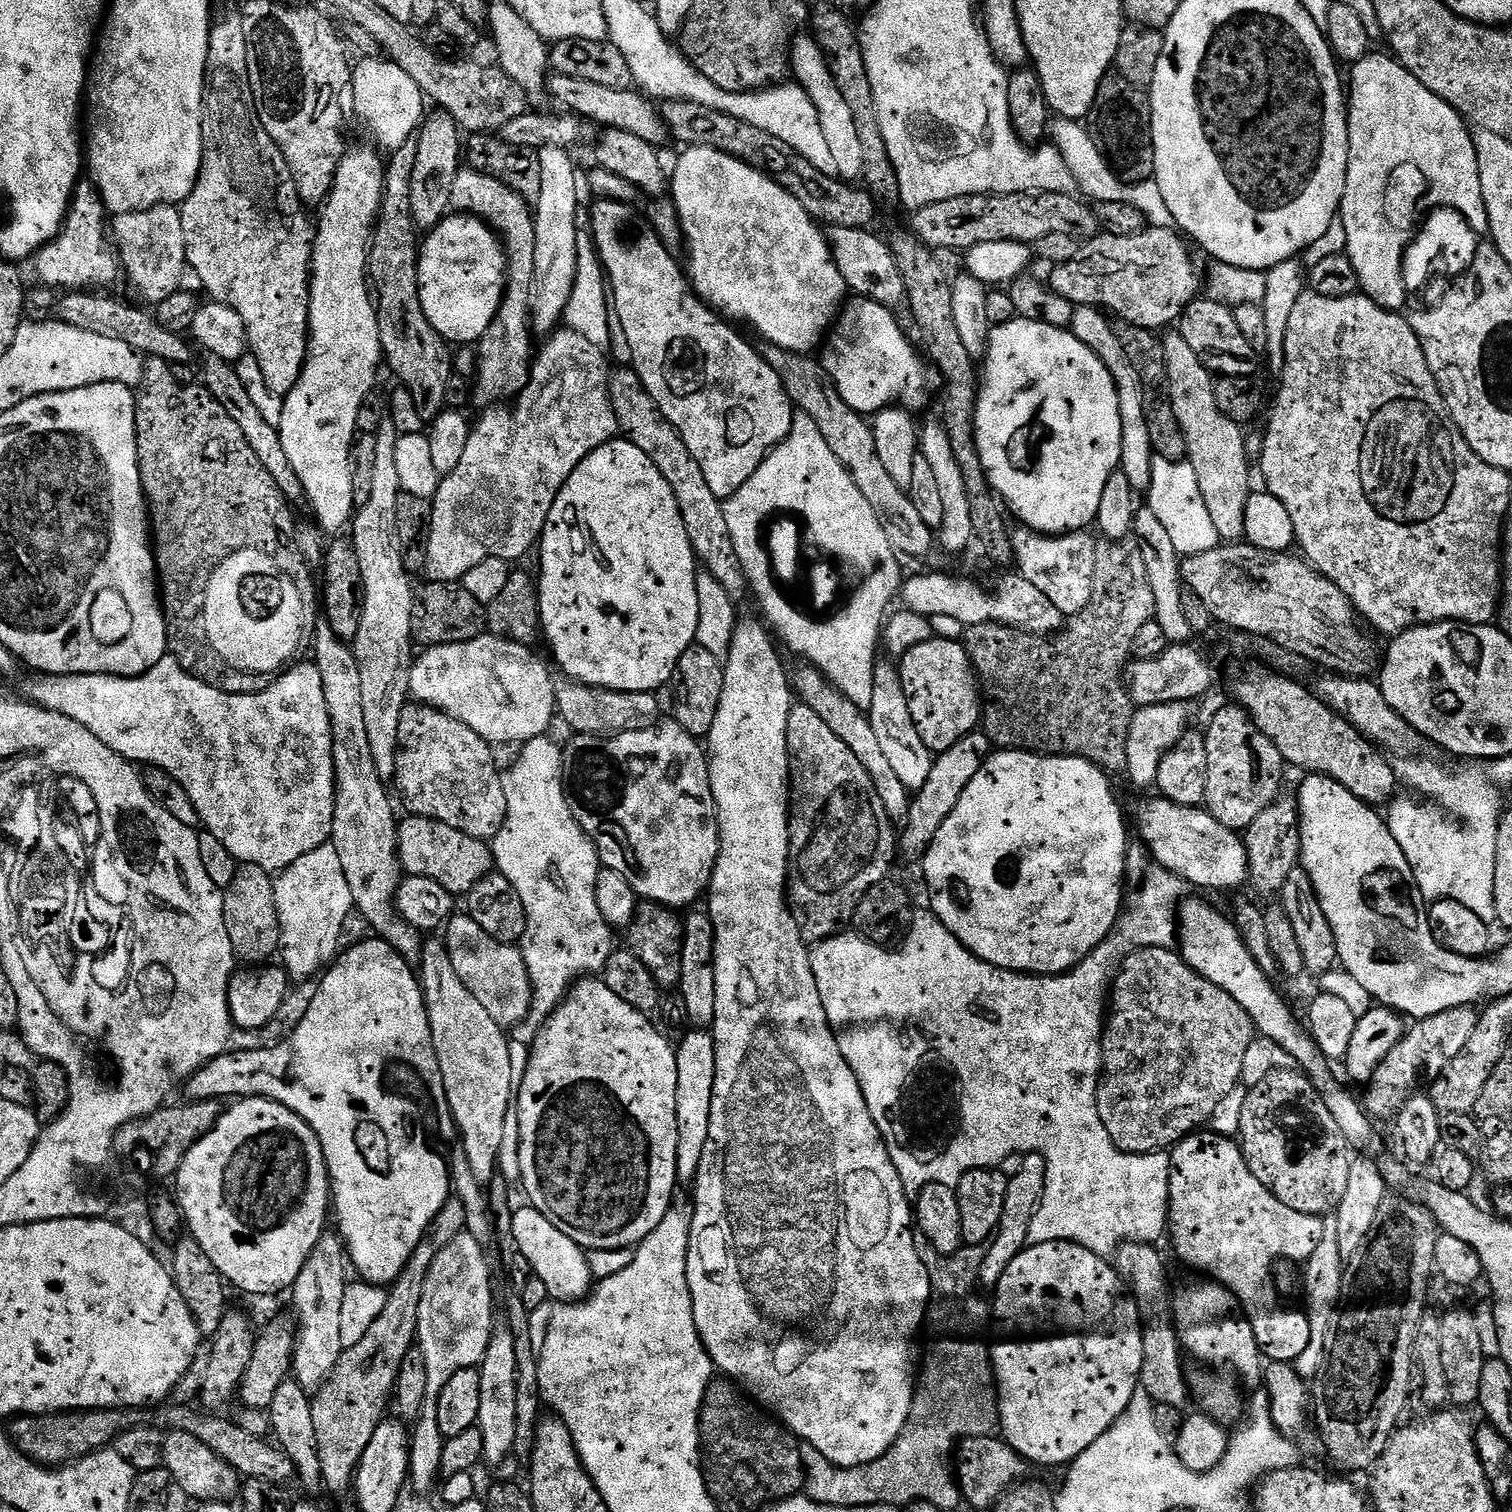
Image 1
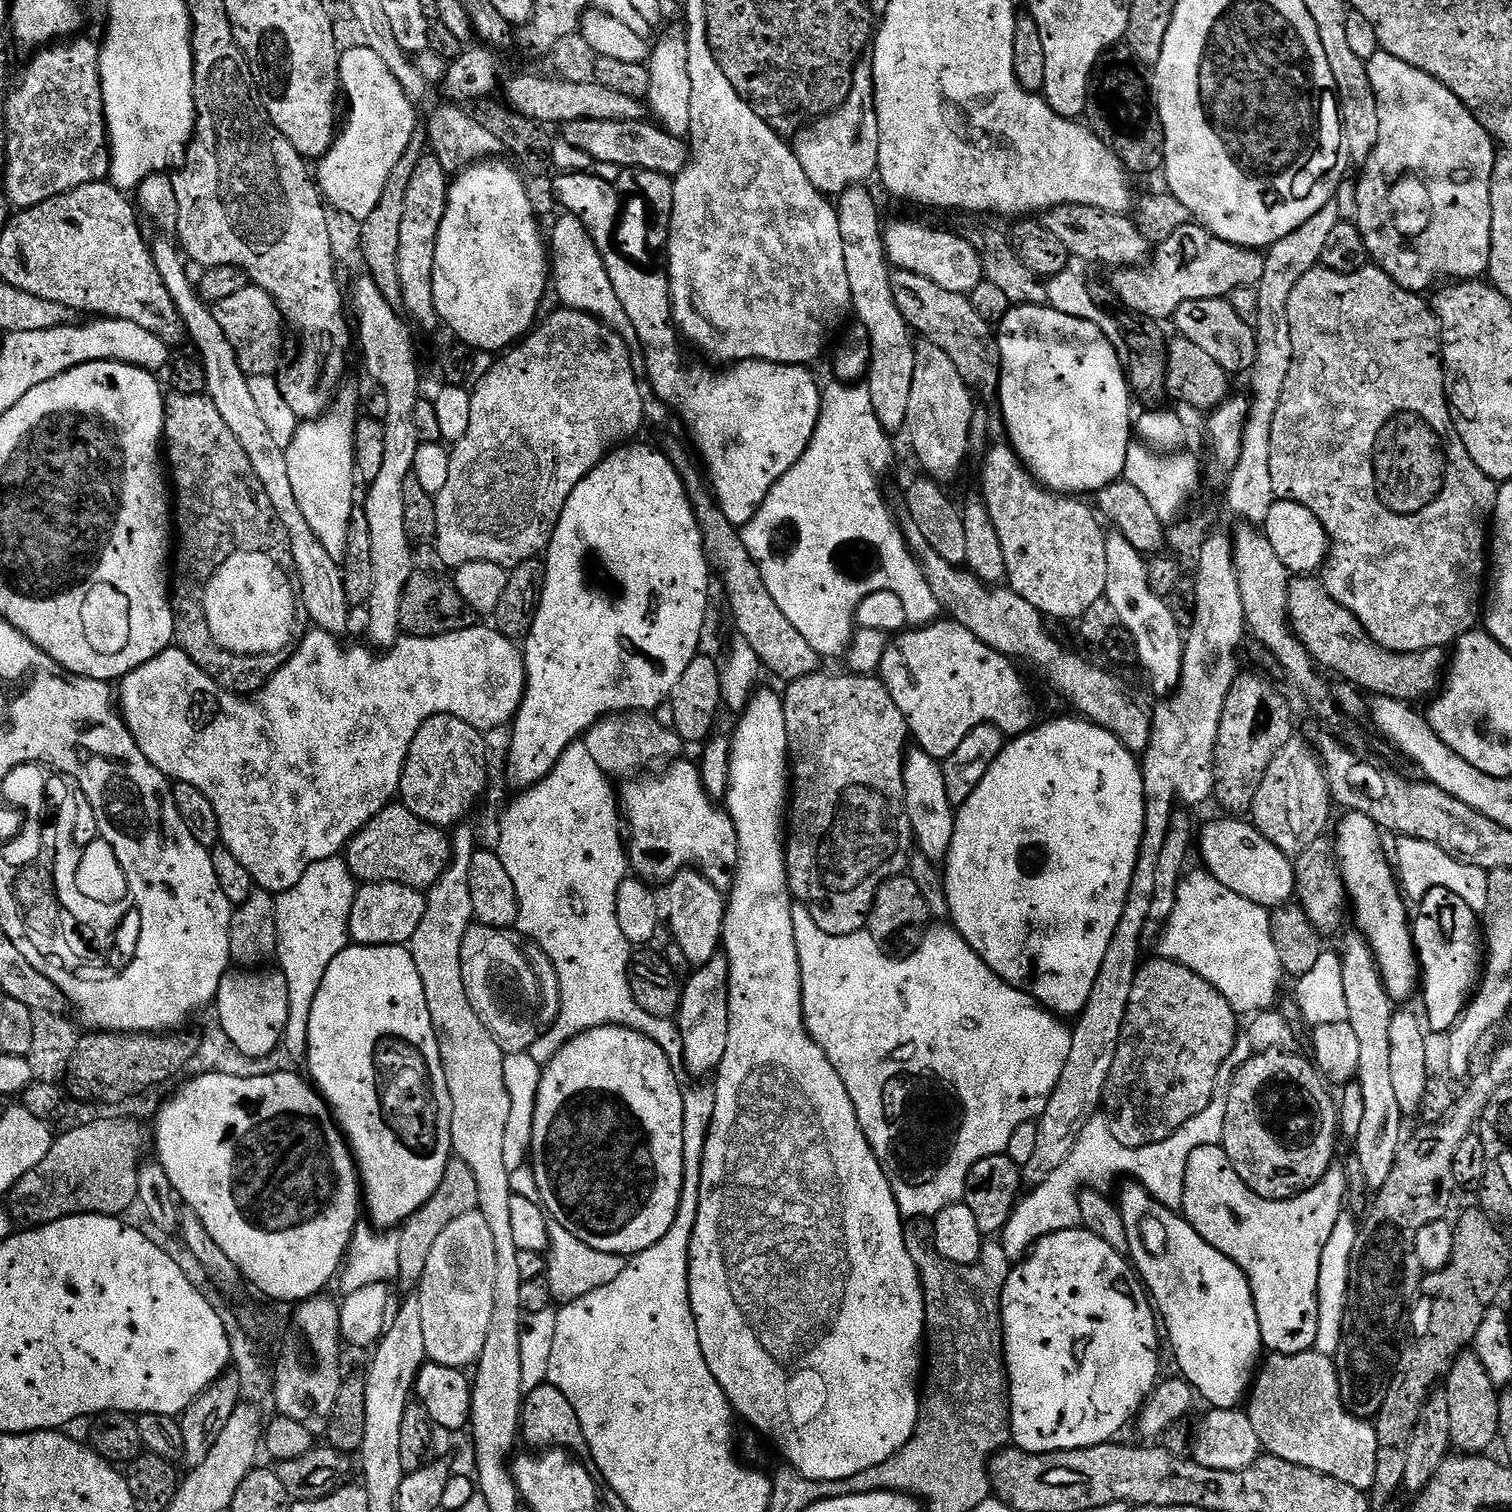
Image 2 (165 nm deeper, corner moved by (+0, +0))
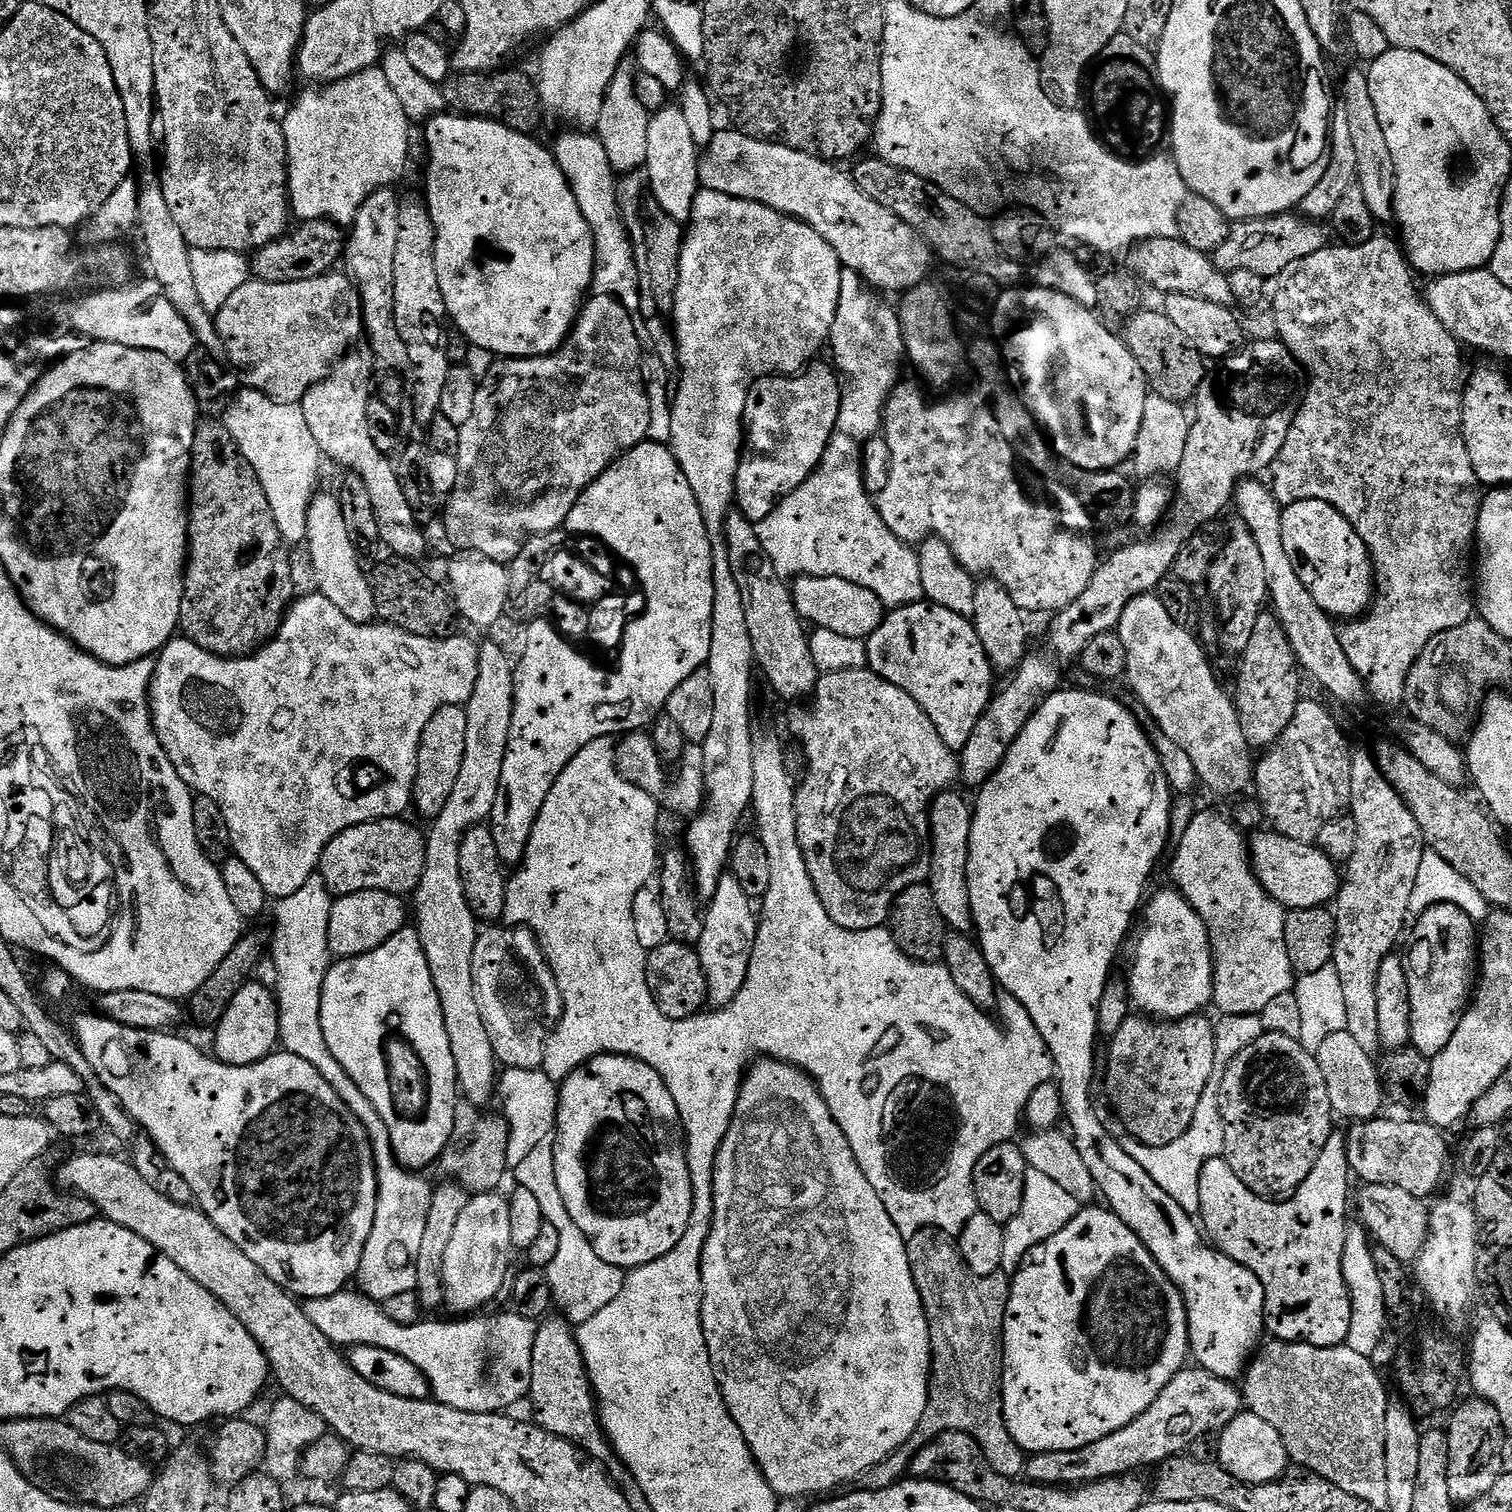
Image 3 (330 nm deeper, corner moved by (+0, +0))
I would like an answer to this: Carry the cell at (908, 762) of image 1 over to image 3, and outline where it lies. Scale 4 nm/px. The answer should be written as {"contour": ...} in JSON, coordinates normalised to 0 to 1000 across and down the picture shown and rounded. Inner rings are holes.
{"contour":[[[632,522],[621,524],[614,534],[614,552],[616,554],[616,577],[612,583],[616,587],[618,599],[626,613],[630,616],[642,617],[642,586],[640,585],[640,565],[644,532],[640,532]]]}

